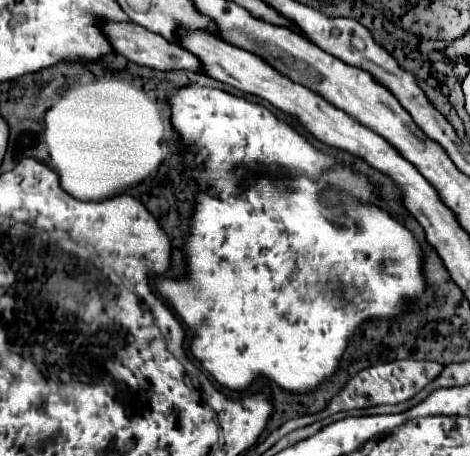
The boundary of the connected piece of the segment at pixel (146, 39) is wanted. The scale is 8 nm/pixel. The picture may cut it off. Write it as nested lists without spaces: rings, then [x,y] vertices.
[[[107,20],[101,24],[101,30],[107,38],[107,42],[111,44],[111,48],[123,56],[127,56],[131,62],[139,64],[139,66],[149,66],[153,70],[177,70],[177,68],[185,68],[185,70],[195,70],[199,72],[199,64],[195,64],[195,56],[187,56],[187,52],[183,52],[183,48],[179,48],[177,44],[165,40],[163,36],[149,32],[147,28],[135,24],[135,22],[115,22],[115,20]]]

